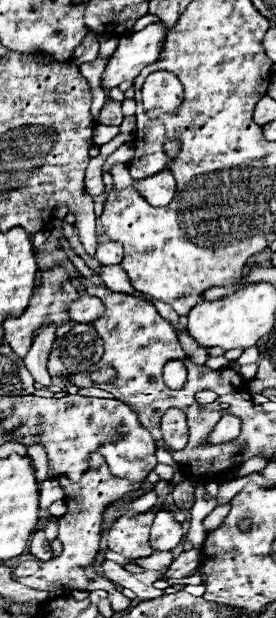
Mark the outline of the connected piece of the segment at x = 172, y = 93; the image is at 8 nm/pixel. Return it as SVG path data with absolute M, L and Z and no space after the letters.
M152 72L144 82L142 100L150 118L174 112L182 104L182 84L170 72Z

